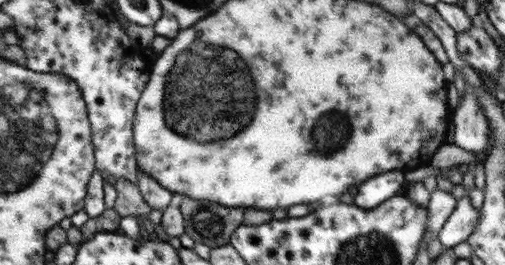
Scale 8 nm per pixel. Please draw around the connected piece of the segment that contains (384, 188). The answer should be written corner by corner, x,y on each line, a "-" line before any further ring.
401,170
386,172
363,181
354,204
362,209
372,209
398,194
406,185
405,173

